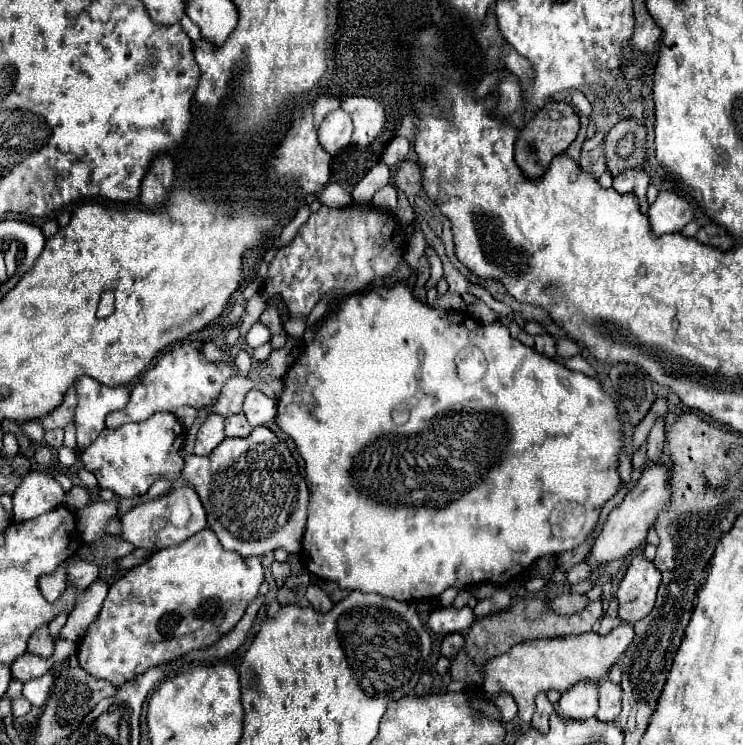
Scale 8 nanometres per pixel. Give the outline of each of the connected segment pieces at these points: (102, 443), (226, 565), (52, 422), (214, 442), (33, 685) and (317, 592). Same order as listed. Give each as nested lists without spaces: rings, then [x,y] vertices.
[[[156,412],[146,422],[120,426],[118,430],[104,430],[84,452],[82,462],[88,468],[100,488],[112,490],[118,498],[136,498],[160,478],[176,480],[184,466],[180,448],[184,444],[184,428],[172,412]]]
[[[204,528],[186,542],[156,550],[144,564],[130,568],[120,580],[116,580],[108,596],[104,600],[102,612],[98,620],[88,628],[86,636],[78,648],[80,666],[102,680],[108,680],[116,686],[122,686],[136,676],[144,674],[148,668],[164,664],[172,658],[178,658],[190,650],[210,648],[222,638],[220,624],[226,612],[236,614],[230,618],[230,626],[234,626],[246,606],[258,596],[258,588],[264,582],[264,568],[258,556],[240,556],[236,552],[228,552],[220,546],[214,530]]]
[[[70,386],[62,404],[56,410],[52,410],[50,414],[38,418],[38,422],[42,424],[44,430],[64,428],[66,424],[70,424],[74,420],[74,408],[76,408],[76,390],[74,390],[74,386]]]
[[[210,414],[206,418],[206,422],[198,430],[194,452],[198,456],[208,456],[224,438],[226,438],[226,434],[224,434],[224,418],[218,416],[218,414]]]
[[[48,672],[40,678],[32,678],[28,682],[24,682],[24,690],[22,694],[26,696],[26,700],[32,704],[32,706],[44,706],[48,694],[50,694],[50,688],[54,684],[54,676]]]
[[[308,586],[306,598],[308,598],[308,602],[312,604],[314,610],[330,612],[330,610],[334,608],[334,602],[332,602],[332,600],[328,598],[328,594],[326,594],[322,588],[318,588],[318,586]]]

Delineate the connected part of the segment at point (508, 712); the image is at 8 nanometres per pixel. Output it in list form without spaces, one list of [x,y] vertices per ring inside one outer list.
[[[500,694],[500,696],[496,696],[496,698],[494,698],[494,704],[500,708],[500,712],[502,712],[502,720],[504,720],[504,722],[512,720],[512,718],[516,716],[516,712],[518,712],[514,698],[508,696],[508,694]]]

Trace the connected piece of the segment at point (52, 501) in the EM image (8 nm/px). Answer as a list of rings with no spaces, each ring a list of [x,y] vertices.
[[[30,470],[12,494],[14,520],[26,522],[62,504],[64,492],[58,480],[46,470]]]

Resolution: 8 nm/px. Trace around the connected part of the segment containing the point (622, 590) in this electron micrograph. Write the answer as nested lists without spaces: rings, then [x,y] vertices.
[[[642,552],[632,558],[616,590],[616,598],[620,602],[618,610],[620,622],[636,624],[638,620],[646,618],[652,612],[660,580],[662,576],[658,568],[650,560],[646,560]]]

